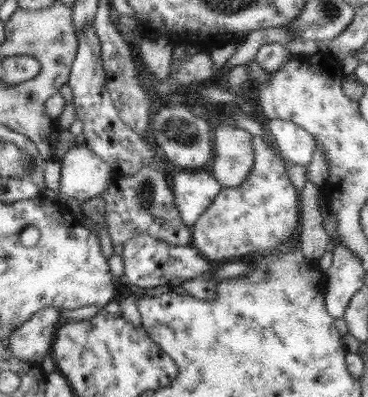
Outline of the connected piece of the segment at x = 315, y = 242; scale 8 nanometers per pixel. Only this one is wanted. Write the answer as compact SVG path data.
M306 181L302 192L298 193L300 200L300 228L297 241L306 260L318 260L330 246L330 236L326 233L323 217L317 205L319 187L311 181Z

